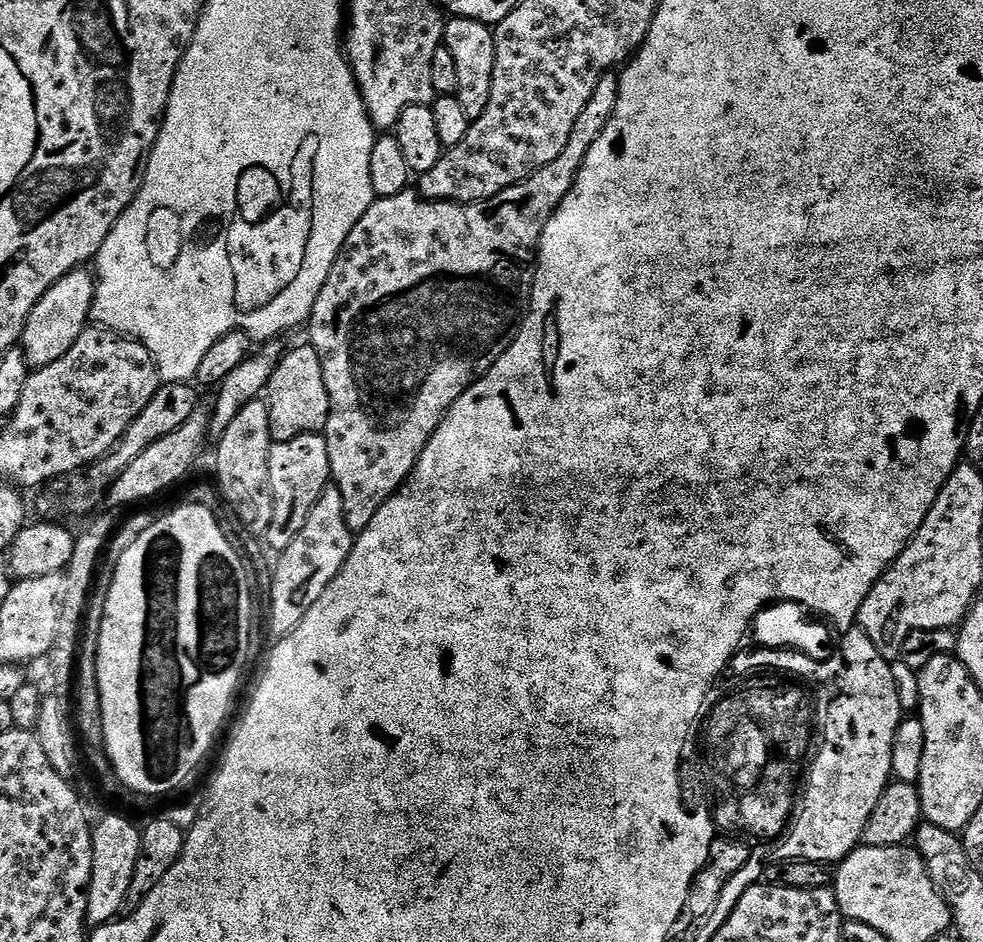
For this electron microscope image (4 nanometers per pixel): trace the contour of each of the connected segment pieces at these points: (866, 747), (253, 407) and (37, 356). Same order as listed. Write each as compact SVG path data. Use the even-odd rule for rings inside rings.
M859 626L843 629L842 636L840 652L848 656L848 668L837 675L836 668L828 664L828 656L820 656L820 652L828 652L828 648L820 648L816 640L804 640L804 644L812 648L812 656L816 656L816 660L796 656L796 652L780 652L777 655L777 649L771 647L762 656L764 664L772 660L772 670L778 664L784 664L784 670L800 668L800 672L816 672L822 682L833 679L834 698L840 697L840 704L824 704L824 712L828 712L828 720L822 724L824 741L821 744L819 741L811 757L800 806L790 824L790 838L778 846L774 853L776 860L839 865L854 849L861 847L866 822L870 822L870 814L874 814L878 798L882 798L893 779L892 751L902 709L898 686L891 674L891 663L878 654L874 642L866 638Z
M257 398L242 406L238 414L227 421L227 428L224 433L218 436L220 445L216 448L216 477L220 495L224 497L224 503L232 509L237 520L245 529L249 528L254 535L260 538L267 537L270 530L270 522L274 514L274 498L270 486L270 450L273 446L273 438L270 434L270 410L267 399Z
M71 272L43 296L38 306L34 306L22 337L22 351L33 369L44 368L62 358L62 354L66 354L84 332L92 314L92 300L96 297L96 282L93 273L89 272Z

